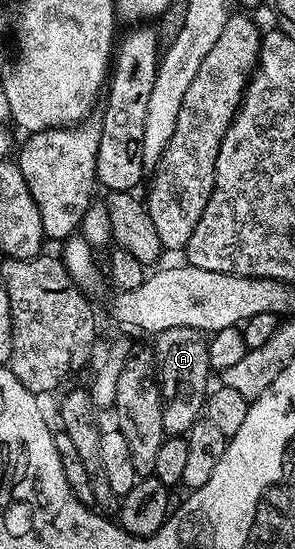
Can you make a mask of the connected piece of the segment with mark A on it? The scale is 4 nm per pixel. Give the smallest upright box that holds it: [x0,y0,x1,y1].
[154,326,210,435]

